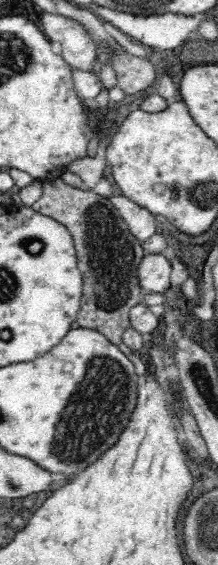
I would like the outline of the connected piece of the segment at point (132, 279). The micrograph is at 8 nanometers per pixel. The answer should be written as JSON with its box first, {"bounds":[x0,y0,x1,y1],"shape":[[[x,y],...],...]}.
{"bounds":[32,178,143,345],"shape":[[[61,178],[43,181],[43,194],[32,207],[40,214],[61,222],[74,235],[77,268],[83,283],[81,309],[76,322],[80,327],[102,331],[110,341],[119,345],[123,342],[124,331],[131,327],[130,310],[142,301],[142,287],[137,274],[143,260],[142,242],[132,234],[111,201],[89,188],[68,186]]]}

